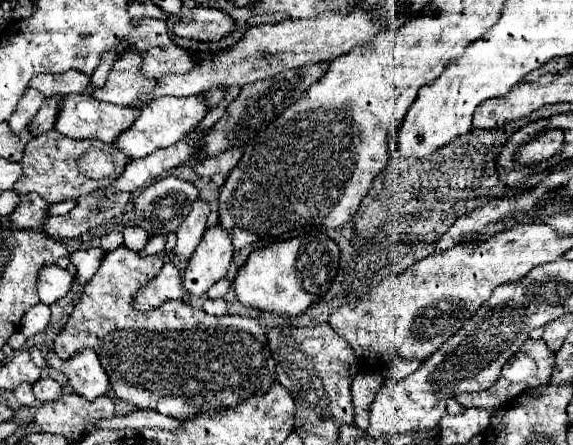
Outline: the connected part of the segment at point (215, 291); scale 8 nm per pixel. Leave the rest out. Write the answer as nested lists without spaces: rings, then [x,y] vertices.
[[[224,277],[209,288],[207,292],[208,297],[210,299],[218,299],[224,297],[230,286],[231,282],[227,279],[227,277]]]

